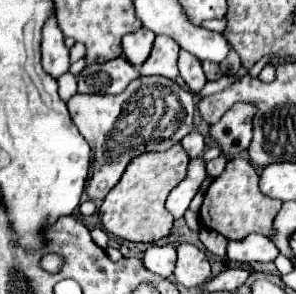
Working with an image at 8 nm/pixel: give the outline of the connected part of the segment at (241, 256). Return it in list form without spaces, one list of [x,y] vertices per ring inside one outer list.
[[[249,234],[245,240],[227,242],[227,258],[239,264],[251,262],[275,262],[279,256],[279,248],[271,238],[261,234]]]

